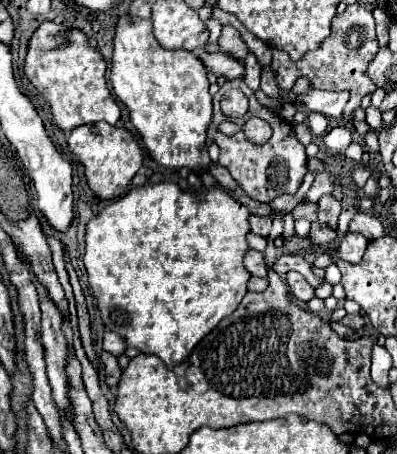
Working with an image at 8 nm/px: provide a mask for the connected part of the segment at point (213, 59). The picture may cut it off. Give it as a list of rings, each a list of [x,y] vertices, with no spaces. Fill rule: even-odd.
[[[206,52],[200,56],[200,60],[210,72],[214,72],[216,76],[224,76],[226,80],[244,78],[244,74],[246,74],[244,64],[240,60],[228,56],[228,54],[224,54],[224,52],[214,52],[214,54]]]

